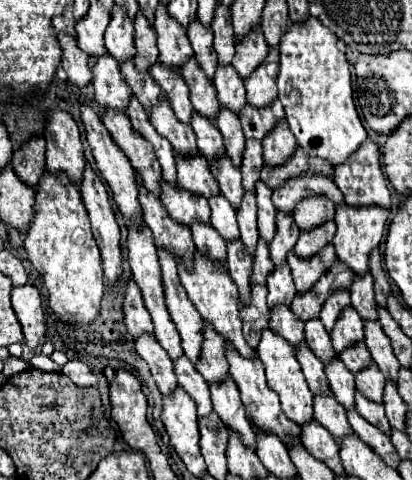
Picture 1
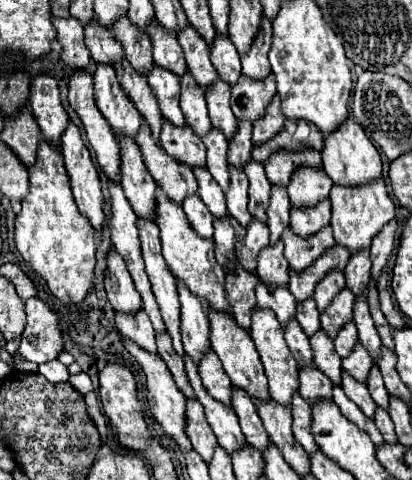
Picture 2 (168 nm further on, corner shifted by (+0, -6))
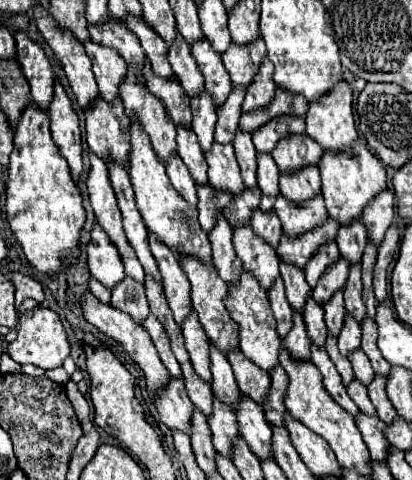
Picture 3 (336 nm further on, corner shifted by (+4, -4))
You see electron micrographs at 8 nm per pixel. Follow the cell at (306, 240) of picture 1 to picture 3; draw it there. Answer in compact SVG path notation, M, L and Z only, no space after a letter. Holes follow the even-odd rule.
M307 167L305 173L299 171L297 175L281 175L279 179L281 185L281 195L295 203L301 205L321 193L321 181L319 181L319 169L317 167Z

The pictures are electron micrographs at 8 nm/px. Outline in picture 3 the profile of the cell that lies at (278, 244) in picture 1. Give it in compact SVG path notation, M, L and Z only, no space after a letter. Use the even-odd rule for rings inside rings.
M257 153L259 169L257 169L257 183L261 189L261 209L263 213L271 213L275 205L275 197L279 197L279 169L271 155Z

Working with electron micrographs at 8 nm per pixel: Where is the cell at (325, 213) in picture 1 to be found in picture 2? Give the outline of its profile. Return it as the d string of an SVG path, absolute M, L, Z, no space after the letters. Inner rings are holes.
M299 167L293 171L291 181L287 185L287 193L291 199L291 205L303 207L303 205L315 205L321 199L329 197L333 183L329 175L315 167Z

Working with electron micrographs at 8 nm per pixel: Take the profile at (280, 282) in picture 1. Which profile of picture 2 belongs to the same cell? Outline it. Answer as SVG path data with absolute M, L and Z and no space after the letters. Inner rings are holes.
M277 241L275 245L267 245L257 255L257 275L271 287L283 285L289 279L289 263L283 255L283 243Z

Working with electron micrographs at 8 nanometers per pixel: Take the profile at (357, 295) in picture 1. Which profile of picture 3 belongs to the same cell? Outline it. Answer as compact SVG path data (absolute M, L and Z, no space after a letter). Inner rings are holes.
M355 221L347 227L341 227L335 241L339 245L341 257L345 261L349 261L349 265L361 263L363 249L367 245L367 231L365 231L365 225L361 221Z

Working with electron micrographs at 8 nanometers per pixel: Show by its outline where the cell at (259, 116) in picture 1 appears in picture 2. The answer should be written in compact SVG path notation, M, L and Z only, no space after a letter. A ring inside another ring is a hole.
M241 75L239 81L233 85L231 95L231 109L237 119L255 121L263 117L263 111L271 97L275 97L275 75L267 75L263 79L251 79Z

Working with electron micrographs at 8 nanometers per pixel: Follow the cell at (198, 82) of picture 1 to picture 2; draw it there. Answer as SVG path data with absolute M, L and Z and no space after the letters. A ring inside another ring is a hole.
M187 23L179 31L179 43L181 43L183 53L185 53L187 69L193 73L197 83L203 89L207 89L209 83L213 83L213 79L217 79L217 71L215 71L215 67L211 65L211 59L209 59L207 41Z

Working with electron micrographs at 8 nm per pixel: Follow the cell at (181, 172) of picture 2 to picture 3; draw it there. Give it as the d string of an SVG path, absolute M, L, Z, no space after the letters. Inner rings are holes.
M129 69L125 81L119 87L125 113L131 121L137 121L139 127L149 135L155 155L165 163L167 157L177 155L175 149L175 125L165 113L165 107L155 99L147 87L135 83L135 71Z

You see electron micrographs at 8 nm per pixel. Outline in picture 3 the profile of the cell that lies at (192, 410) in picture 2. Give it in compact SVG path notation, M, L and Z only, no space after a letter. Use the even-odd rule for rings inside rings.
M171 377L167 389L157 397L157 411L169 429L179 429L191 435L191 413L195 411L195 405L191 405L191 399L187 397L183 379Z

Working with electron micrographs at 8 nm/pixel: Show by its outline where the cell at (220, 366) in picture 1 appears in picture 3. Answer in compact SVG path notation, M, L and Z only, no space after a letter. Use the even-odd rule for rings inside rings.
M153 235L149 239L149 245L151 245L151 253L153 253L153 257L159 265L159 271L163 275L167 303L173 311L177 325L181 327L183 321L195 311L193 305L191 305L191 295L189 295L191 285L189 285L187 275L183 273L183 269L179 265L177 255L171 249L167 249L163 243L159 243Z

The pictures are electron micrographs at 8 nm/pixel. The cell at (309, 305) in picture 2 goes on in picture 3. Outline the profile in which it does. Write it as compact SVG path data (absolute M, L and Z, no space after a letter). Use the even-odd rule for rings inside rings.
M281 263L281 277L285 281L285 291L287 291L287 301L291 305L293 311L297 313L303 313L303 303L307 301L307 297L311 295L311 287L309 283L305 281L305 273L297 267L291 267L291 265L285 265Z

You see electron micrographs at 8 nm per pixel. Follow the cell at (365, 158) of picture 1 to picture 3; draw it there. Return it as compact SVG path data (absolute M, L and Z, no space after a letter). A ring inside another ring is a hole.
M347 83L309 105L307 135L327 153L345 153L353 147L359 133L353 119L353 91Z

